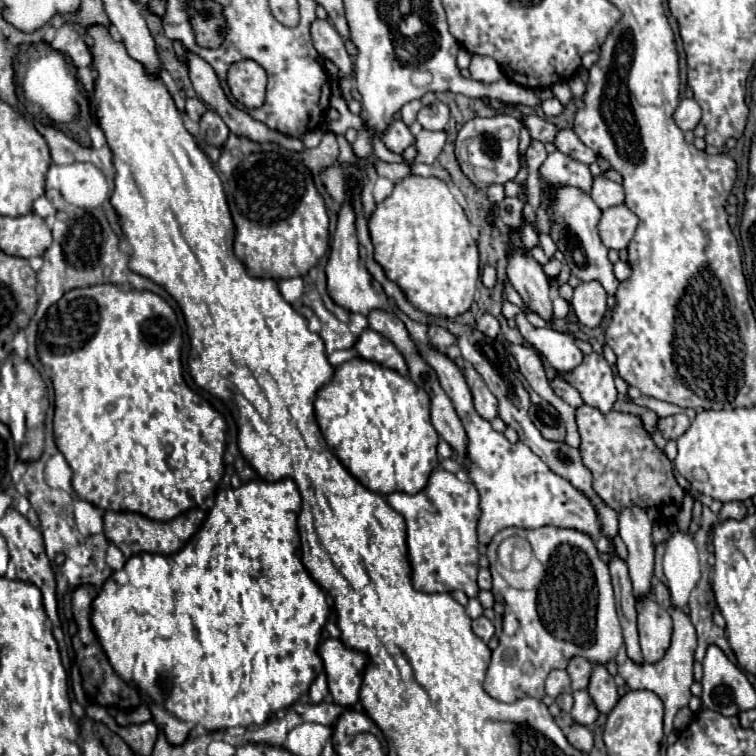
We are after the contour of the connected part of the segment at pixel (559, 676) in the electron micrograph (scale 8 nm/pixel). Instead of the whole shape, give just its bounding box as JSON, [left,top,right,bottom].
[545,670,571,698]

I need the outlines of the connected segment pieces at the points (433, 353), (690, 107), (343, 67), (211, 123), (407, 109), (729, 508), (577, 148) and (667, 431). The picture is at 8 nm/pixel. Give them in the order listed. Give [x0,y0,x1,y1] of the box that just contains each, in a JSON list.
[[419,346,601,544],[675,98,701,130],[311,20,353,78],[199,110,229,146],[401,100,421,126],[719,502,747,520],[555,128,597,164],[657,414,689,440]]

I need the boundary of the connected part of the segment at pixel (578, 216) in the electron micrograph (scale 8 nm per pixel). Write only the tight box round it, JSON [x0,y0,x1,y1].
[543,186,619,294]

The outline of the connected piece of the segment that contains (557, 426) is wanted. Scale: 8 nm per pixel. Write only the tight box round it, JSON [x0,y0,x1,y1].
[529,402,565,442]

